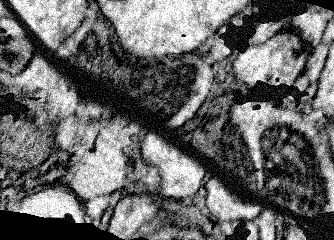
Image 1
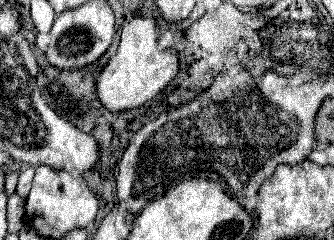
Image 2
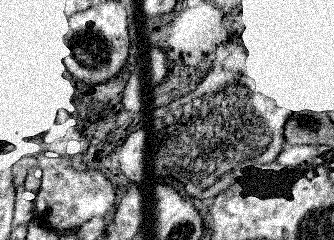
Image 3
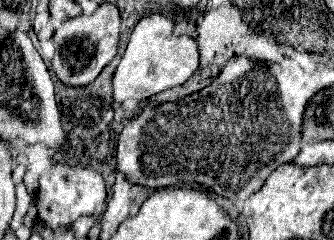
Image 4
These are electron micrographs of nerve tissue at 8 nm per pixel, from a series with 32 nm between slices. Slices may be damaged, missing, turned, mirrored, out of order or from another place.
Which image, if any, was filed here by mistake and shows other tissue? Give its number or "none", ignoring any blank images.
none

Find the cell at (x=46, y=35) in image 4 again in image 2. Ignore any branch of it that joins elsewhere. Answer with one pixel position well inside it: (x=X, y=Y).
(x=42, y=14)

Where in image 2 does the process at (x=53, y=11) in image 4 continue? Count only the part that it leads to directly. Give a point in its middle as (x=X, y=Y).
(x=61, y=1)

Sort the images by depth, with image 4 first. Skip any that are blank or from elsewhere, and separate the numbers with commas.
4, 3, 1, 2

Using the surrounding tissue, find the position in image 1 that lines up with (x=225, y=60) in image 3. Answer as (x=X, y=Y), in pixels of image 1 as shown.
(x=84, y=137)

